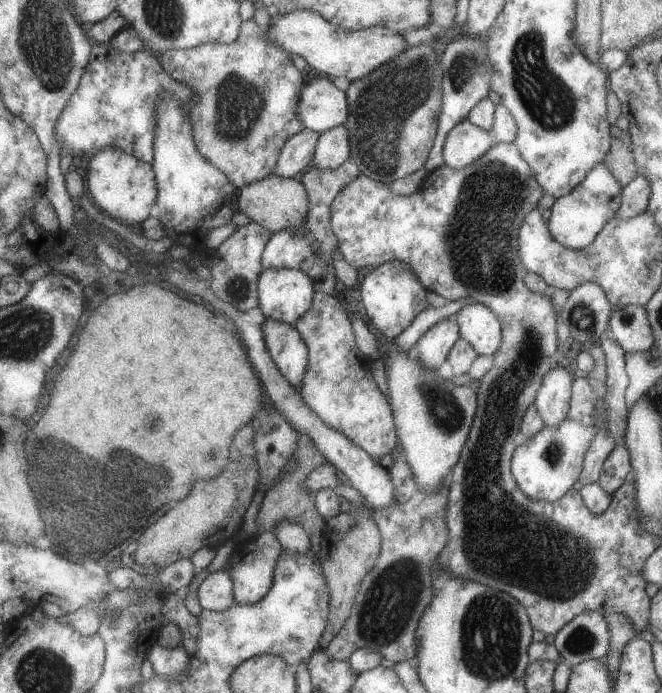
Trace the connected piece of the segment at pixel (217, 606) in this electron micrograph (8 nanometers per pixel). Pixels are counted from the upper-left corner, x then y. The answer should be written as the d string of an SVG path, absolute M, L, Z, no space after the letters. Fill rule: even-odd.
M217 567L198 587L198 599L204 610L223 612L237 606L234 583L227 568Z

